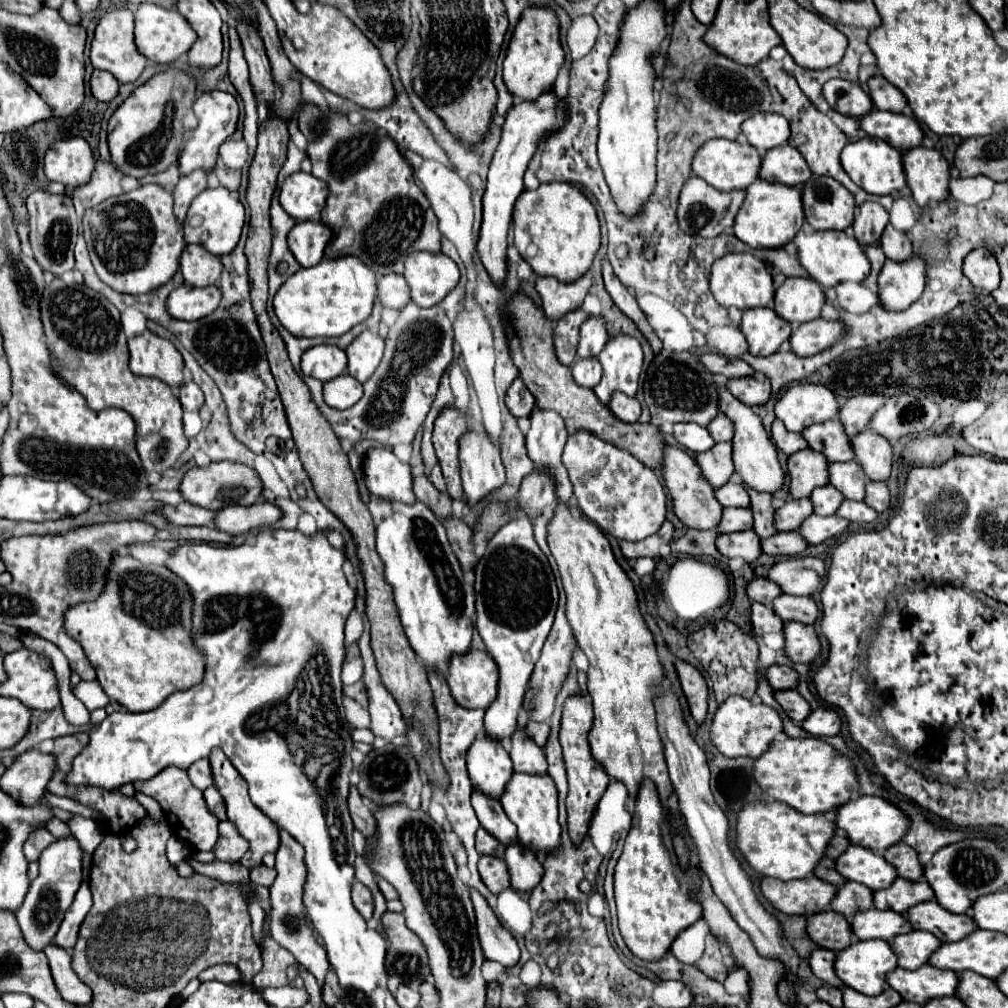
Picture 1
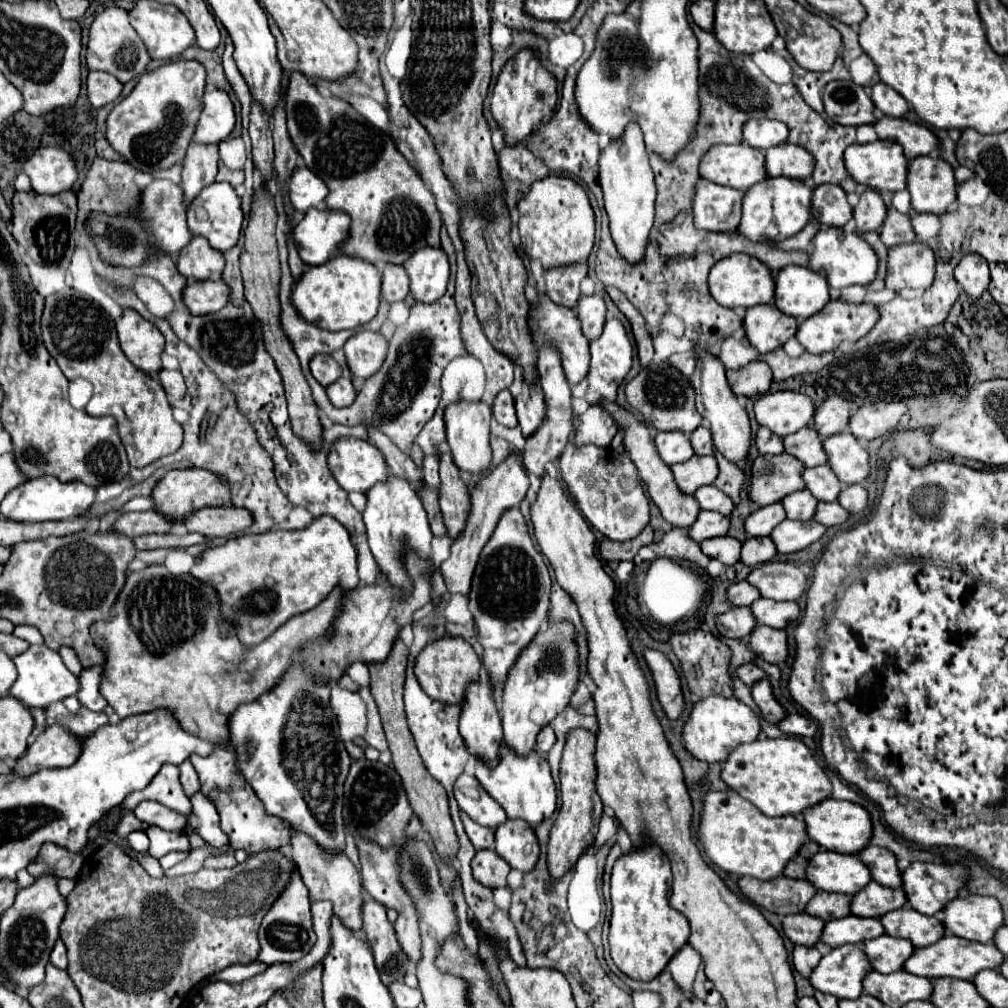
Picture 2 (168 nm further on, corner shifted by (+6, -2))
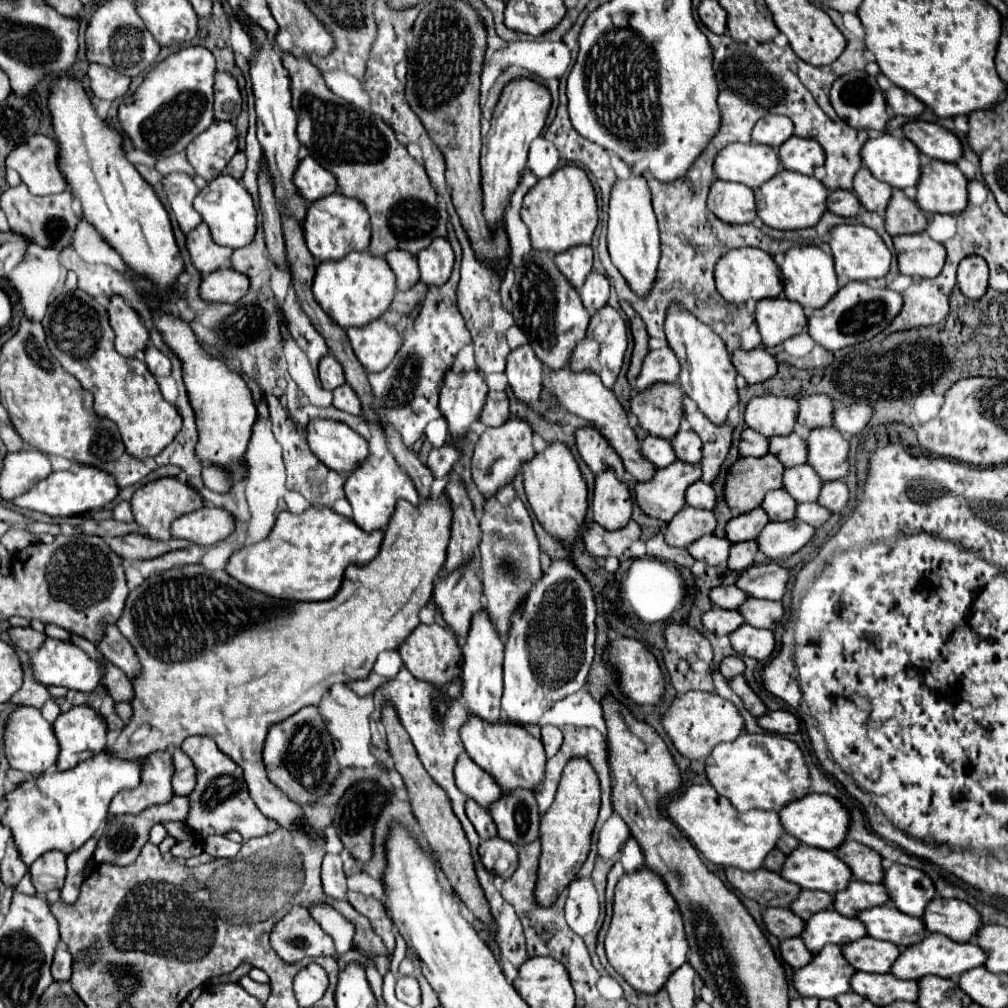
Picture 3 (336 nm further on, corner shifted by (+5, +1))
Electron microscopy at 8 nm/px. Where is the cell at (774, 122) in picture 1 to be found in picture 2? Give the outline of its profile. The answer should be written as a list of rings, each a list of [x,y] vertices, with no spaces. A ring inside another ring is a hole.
[[[750,119],[742,127],[744,141],[756,149],[770,149],[780,145],[788,137],[788,127],[782,121],[772,119]]]

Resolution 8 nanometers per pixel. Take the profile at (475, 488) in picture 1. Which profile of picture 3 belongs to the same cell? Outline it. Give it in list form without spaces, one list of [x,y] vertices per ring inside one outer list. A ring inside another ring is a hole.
[[[447,370],[439,396],[439,410],[449,422],[449,430],[455,438],[465,436],[473,422],[479,420],[487,398],[487,384],[481,372],[453,372]]]

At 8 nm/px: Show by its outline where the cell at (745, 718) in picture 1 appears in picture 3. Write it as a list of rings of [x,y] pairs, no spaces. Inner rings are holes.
[[[687,692],[677,696],[667,712],[661,714],[661,724],[671,738],[677,752],[689,760],[703,760],[711,754],[711,748],[719,742],[731,742],[745,732],[739,710],[713,692]]]

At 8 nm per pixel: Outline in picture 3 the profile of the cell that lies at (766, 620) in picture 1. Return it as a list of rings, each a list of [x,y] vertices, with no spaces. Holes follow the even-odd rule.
[[[711,608],[701,616],[703,626],[713,632],[715,636],[725,636],[731,634],[735,628],[743,624],[743,616],[737,610],[721,610],[721,608]]]

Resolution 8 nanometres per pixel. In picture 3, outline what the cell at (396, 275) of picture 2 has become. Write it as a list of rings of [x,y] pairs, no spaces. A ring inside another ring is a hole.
[[[397,248],[397,250],[387,252],[385,258],[387,258],[391,270],[397,276],[397,290],[409,290],[409,288],[413,288],[417,284],[419,268],[417,268],[415,254],[399,252],[399,248]]]

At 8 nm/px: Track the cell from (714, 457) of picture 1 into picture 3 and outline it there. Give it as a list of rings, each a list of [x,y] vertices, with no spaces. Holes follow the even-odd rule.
[[[677,460],[667,468],[659,468],[651,480],[637,482],[635,502],[647,516],[669,522],[685,506],[687,486],[699,478],[699,464],[683,464]]]

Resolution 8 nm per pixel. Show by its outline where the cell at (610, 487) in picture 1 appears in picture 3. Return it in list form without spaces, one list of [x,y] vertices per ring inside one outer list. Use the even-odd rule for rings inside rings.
[[[605,470],[595,478],[593,520],[607,530],[623,528],[631,520],[631,494],[625,482],[619,482],[613,470]]]

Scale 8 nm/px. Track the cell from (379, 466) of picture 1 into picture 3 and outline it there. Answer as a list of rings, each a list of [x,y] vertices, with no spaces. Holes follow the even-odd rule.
[[[315,418],[307,424],[307,444],[311,452],[335,472],[353,472],[359,460],[369,454],[367,440],[347,424],[327,418]]]

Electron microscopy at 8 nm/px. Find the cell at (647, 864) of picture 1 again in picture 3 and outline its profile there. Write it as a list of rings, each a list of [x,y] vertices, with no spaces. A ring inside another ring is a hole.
[[[647,868],[623,874],[615,888],[613,918],[605,938],[607,960],[615,972],[637,992],[651,994],[663,988],[667,978],[687,962],[687,950],[683,920],[663,880]]]

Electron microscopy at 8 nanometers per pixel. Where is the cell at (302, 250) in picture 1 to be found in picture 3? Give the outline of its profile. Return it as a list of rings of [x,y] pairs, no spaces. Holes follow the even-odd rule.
[[[337,190],[331,196],[311,202],[311,206],[307,210],[307,218],[303,222],[303,234],[305,234],[307,248],[315,258],[319,258],[321,262],[341,260],[343,256],[347,256],[353,250],[357,250],[357,252],[367,250],[369,240],[371,240],[369,214],[363,208],[363,202],[359,202],[357,198],[347,198]]]

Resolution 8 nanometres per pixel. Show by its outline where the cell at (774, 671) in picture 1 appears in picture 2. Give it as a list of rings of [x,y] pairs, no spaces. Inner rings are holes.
[[[748,663],[748,665],[742,665],[736,669],[736,675],[750,687],[750,683],[758,683],[758,679],[764,679],[766,677],[766,671],[760,669],[756,663]]]

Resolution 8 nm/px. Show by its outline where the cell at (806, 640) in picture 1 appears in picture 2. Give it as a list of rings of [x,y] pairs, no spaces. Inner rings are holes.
[[[758,625],[752,631],[748,643],[752,645],[754,653],[768,663],[784,663],[788,659],[788,635],[784,629]]]

